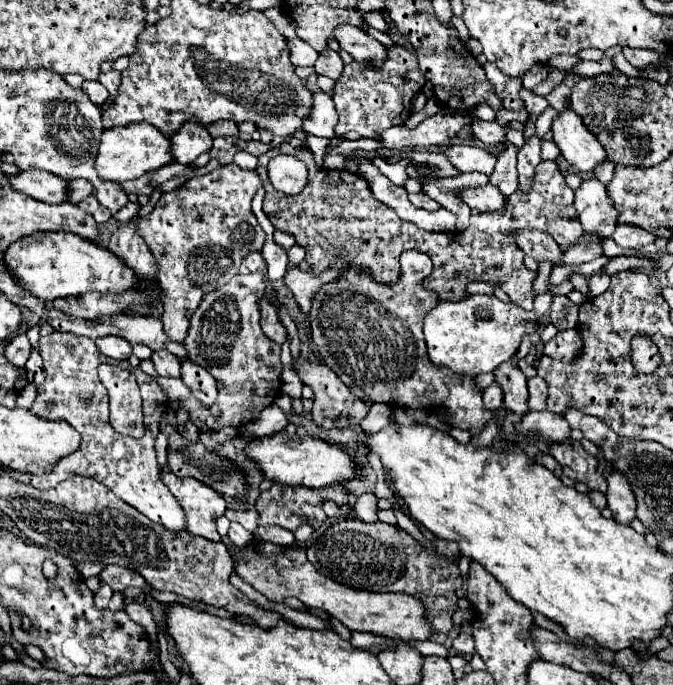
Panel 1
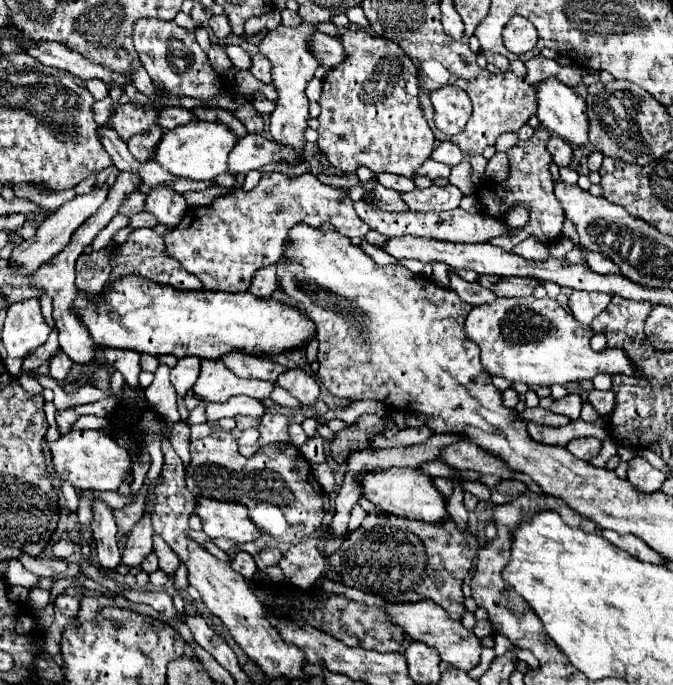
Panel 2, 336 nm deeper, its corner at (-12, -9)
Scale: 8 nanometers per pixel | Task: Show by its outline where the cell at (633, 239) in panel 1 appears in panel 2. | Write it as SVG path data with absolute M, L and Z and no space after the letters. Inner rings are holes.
M588 252L588 264L598 274L616 274L616 272L620 272L620 268L600 252Z

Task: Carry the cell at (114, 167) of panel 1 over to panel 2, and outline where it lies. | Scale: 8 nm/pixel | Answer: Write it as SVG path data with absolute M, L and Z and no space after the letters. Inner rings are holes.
M192 122L186 126L178 126L168 130L162 140L158 142L152 160L158 162L164 170L178 178L188 180L214 180L216 174L226 170L228 152L236 144L236 136L224 124L210 124L210 122Z

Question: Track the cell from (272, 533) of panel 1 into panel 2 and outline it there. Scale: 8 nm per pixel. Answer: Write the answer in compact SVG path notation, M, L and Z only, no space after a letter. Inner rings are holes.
M236 552L234 558L236 558L236 560L232 562L232 568L234 568L236 572L240 572L246 580L252 580L254 572L258 570L258 566L256 566L256 562L254 562L254 556L248 554L248 552Z

